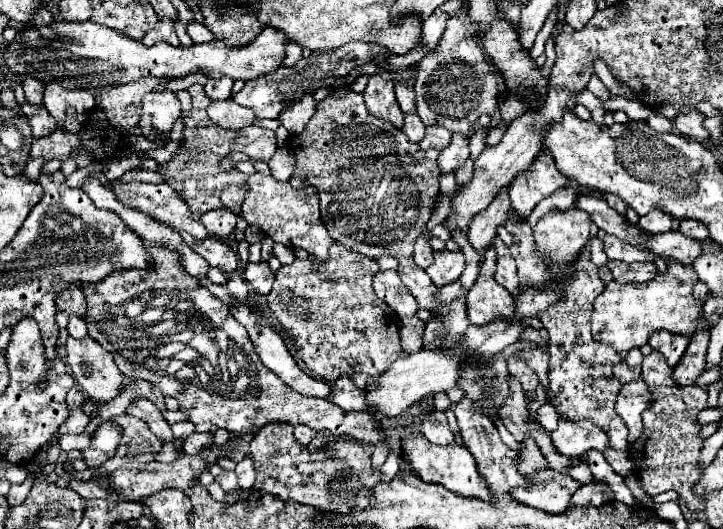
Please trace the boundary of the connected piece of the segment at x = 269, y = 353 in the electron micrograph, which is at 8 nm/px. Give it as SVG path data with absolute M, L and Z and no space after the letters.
M201 280L201 284L207 286L207 288L211 290L211 294L215 294L219 300L223 300L223 302L229 306L229 310L235 314L235 318L237 318L237 320L245 326L245 330L249 332L249 338L251 338L251 342L253 342L253 346L255 346L255 352L259 354L261 362L263 362L269 370L273 370L273 372L275 372L287 386L291 386L295 392L299 392L299 394L303 394L303 396L327 398L327 396L331 394L331 384L329 384L329 382L323 382L323 380L317 380L317 378L311 378L309 374L305 374L305 372L299 368L299 364L295 362L295 358L289 354L289 350L285 348L281 336L279 336L269 324L257 320L257 318L249 312L249 308L245 306L245 302L233 306L233 298L231 298L231 294L225 290L225 286L221 286L221 284L213 284L211 280Z

